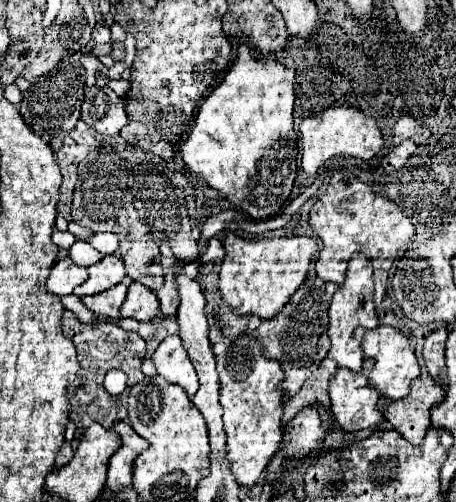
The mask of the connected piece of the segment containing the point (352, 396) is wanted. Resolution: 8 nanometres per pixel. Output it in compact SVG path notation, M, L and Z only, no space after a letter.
M338 370L330 380L330 400L332 414L344 432L374 430L382 424L384 416L378 412L380 394L368 386L366 370L354 374L348 370Z

